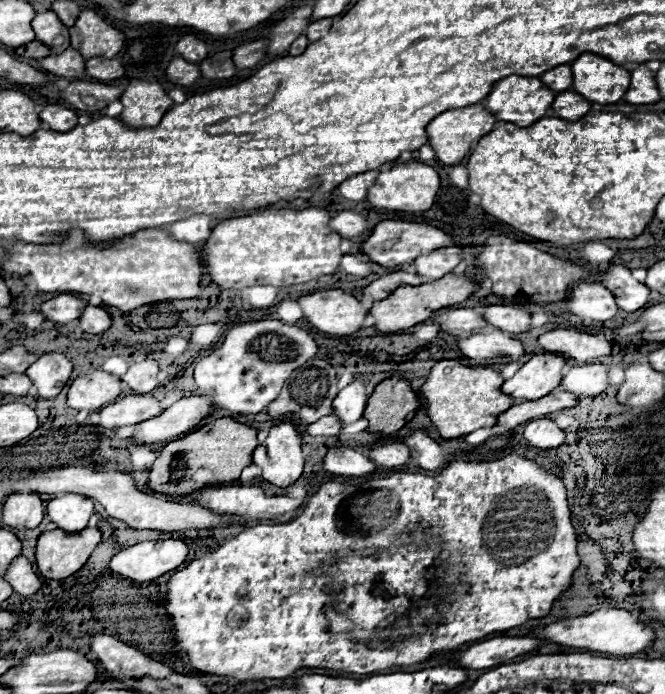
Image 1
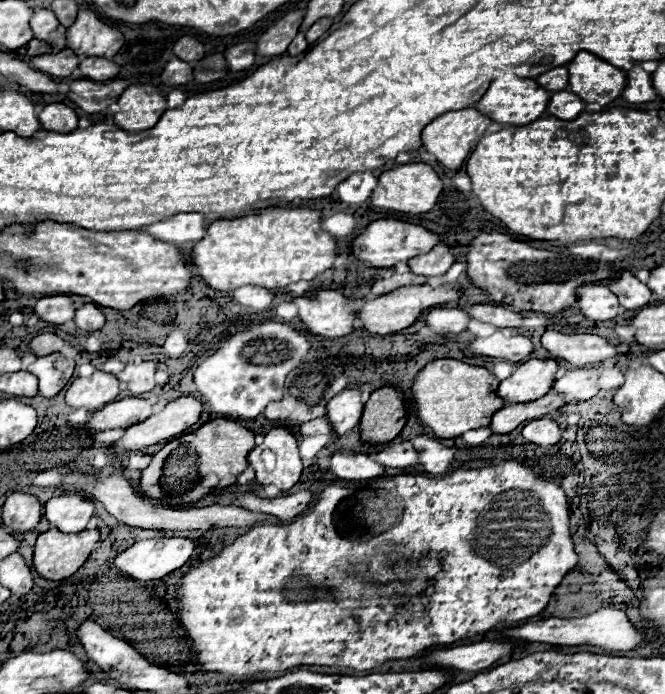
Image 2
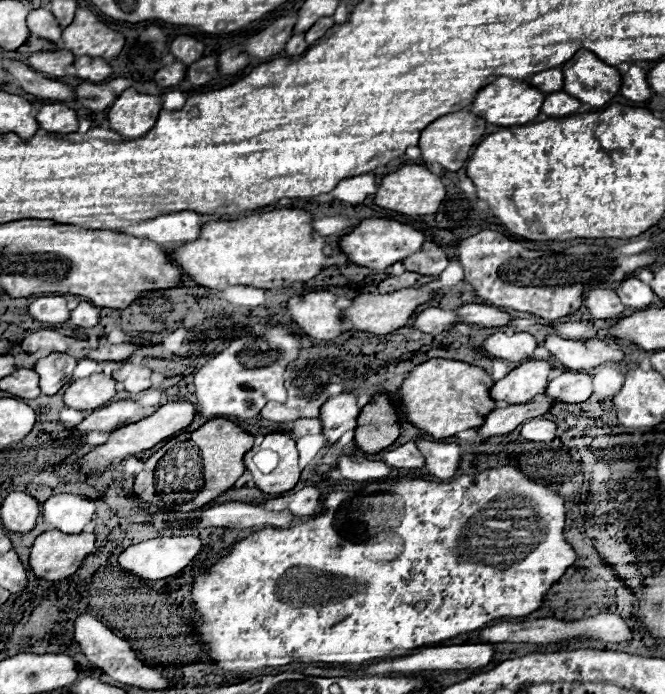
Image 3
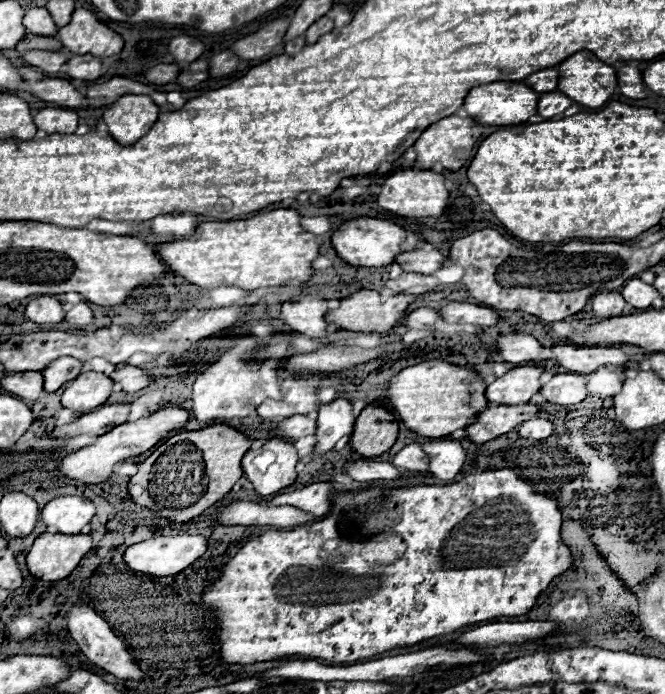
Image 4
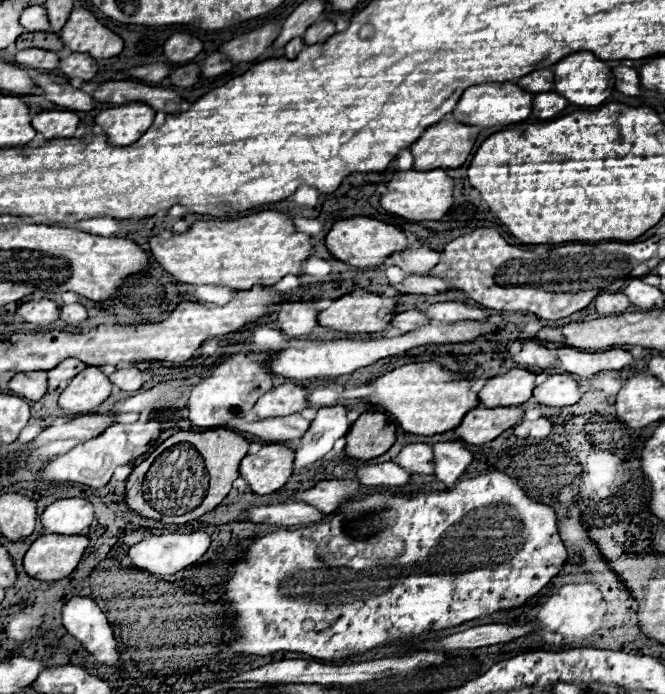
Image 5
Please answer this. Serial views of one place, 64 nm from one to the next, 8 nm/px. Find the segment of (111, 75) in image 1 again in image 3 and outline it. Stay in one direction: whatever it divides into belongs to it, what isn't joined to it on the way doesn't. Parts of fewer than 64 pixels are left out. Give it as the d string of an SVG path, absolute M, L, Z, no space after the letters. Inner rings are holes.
M80 56L72 64L76 78L80 80L90 80L90 82L100 82L110 76L112 68L104 62L104 58L92 58L92 56Z

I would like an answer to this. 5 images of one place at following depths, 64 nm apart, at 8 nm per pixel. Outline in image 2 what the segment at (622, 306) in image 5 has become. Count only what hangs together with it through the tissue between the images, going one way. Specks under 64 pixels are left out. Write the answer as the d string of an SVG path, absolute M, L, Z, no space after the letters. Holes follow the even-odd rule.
M582 286L578 288L578 300L576 308L588 318L588 320L612 320L620 314L618 298L610 292L608 286Z

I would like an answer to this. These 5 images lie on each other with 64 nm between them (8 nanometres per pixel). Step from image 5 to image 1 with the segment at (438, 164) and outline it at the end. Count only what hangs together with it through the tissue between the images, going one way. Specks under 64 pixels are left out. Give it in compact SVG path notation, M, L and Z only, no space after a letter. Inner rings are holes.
M474 104L474 106L466 106L466 108L458 108L458 110L448 110L448 112L442 112L438 118L434 118L426 126L428 144L432 146L432 150L436 152L438 160L442 164L454 166L454 164L460 164L464 160L464 156L470 152L470 148L492 130L494 122L496 122L494 114L490 114L482 104Z

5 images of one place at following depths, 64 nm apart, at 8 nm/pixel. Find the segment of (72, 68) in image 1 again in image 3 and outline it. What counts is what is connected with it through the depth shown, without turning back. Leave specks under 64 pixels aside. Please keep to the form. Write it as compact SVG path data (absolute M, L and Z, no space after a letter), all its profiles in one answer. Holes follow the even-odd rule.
M56 50L56 52L34 52L28 56L28 64L44 74L52 76L64 76L66 66L74 62L74 54L68 50Z

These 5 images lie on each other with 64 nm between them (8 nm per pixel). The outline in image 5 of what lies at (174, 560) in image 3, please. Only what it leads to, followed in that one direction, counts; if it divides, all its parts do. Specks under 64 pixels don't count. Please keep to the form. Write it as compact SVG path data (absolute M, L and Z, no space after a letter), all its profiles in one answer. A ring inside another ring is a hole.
M206 532L150 536L130 548L130 560L150 574L174 574L206 554L210 542Z

